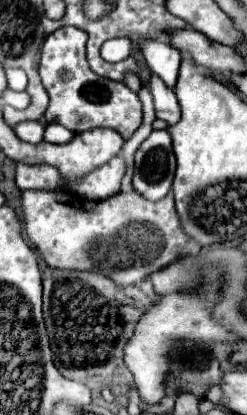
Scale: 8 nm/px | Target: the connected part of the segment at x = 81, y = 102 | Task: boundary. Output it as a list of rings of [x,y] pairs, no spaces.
[[[62,26],[52,32],[42,46],[40,78],[50,96],[46,110],[48,124],[62,124],[72,132],[84,132],[98,126],[112,128],[128,140],[142,124],[142,102],[124,82],[96,76],[86,62],[86,40],[88,34],[74,26]]]

